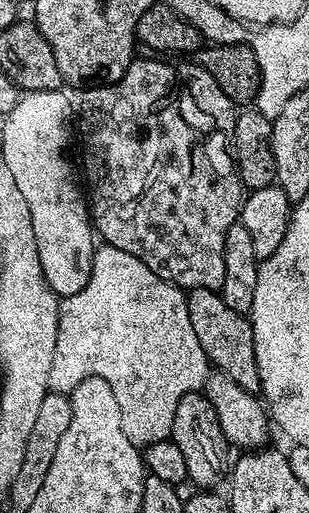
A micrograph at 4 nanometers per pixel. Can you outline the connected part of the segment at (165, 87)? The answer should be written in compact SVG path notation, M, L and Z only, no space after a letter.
M139 56L132 60L125 72L125 76L121 76L119 82L92 85L90 88L84 89L78 99L77 134L78 137L79 134L83 137L83 166L87 169L85 186L89 191L89 209L93 229L106 245L121 248L121 252L129 252L129 256L137 256L149 269L157 272L157 276L161 276L161 280L173 282L184 291L196 290L197 288L222 291L225 284L225 260L201 260L201 242L203 242L203 238L221 240L221 236L227 235L225 226L231 226L233 223L240 221L241 215L237 212L237 202L243 202L245 187L237 186L237 180L233 180L233 182L225 180L223 182L219 176L215 176L209 162L207 162L207 154L211 154L209 148L215 146L213 142L217 138L229 138L235 127L237 106L236 103L227 99L225 92L221 92L217 80L213 80L211 73L194 61L160 60L155 56L147 57L151 58Z

